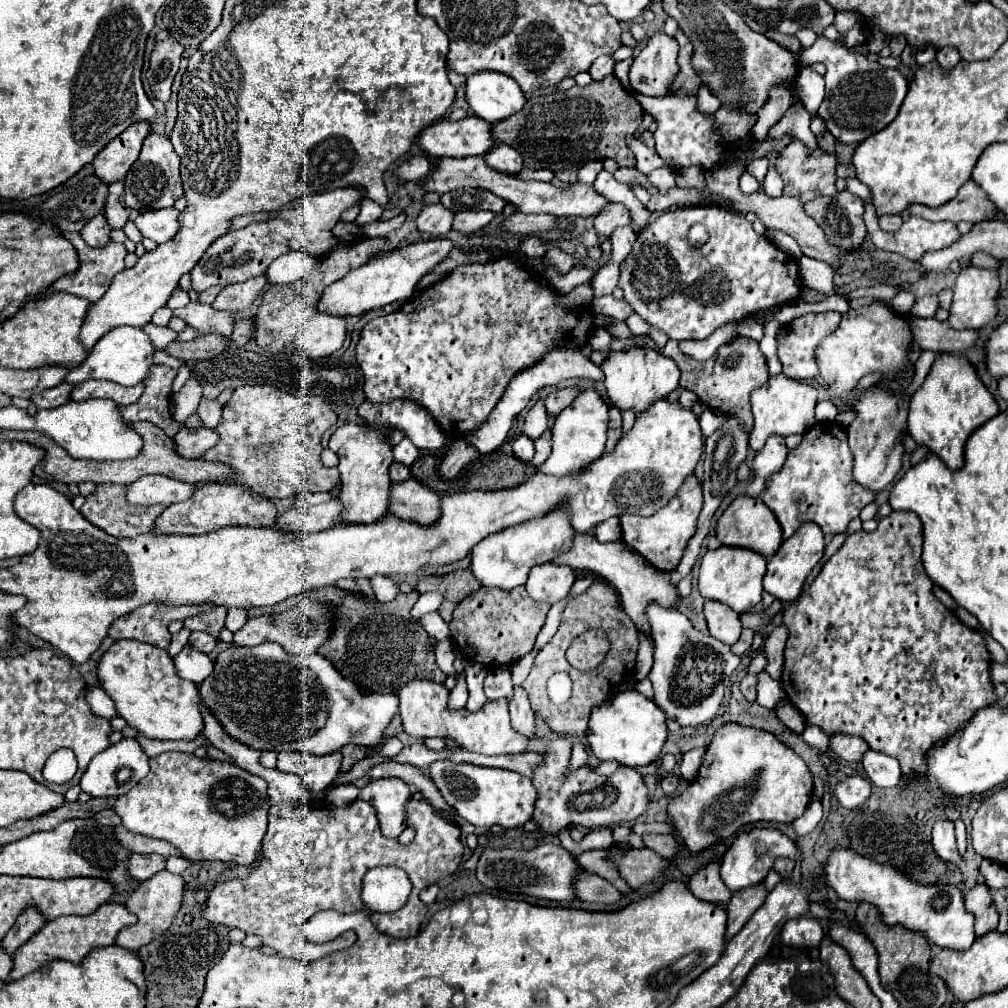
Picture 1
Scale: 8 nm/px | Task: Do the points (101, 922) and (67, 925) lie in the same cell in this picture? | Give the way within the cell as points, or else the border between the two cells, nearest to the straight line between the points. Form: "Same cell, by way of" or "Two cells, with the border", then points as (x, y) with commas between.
Same cell, by way of (85, 922)

